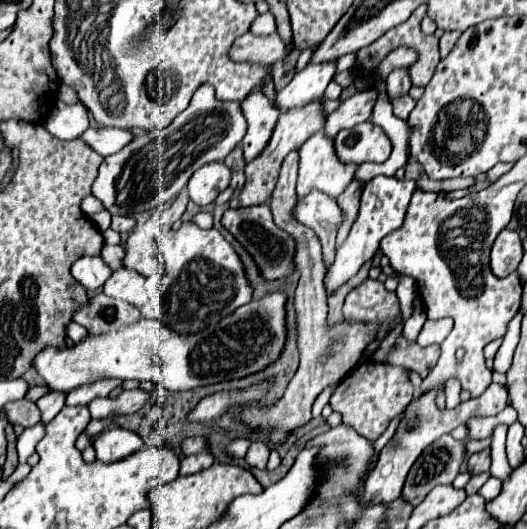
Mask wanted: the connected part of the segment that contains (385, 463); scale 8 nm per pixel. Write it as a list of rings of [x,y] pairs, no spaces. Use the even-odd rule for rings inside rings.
[[[437,384],[435,388],[431,388],[429,392],[421,394],[419,398],[413,398],[409,402],[409,406],[403,410],[403,418],[393,434],[393,438],[385,444],[385,448],[379,454],[377,466],[373,468],[373,472],[367,478],[365,484],[365,502],[391,502],[401,494],[401,486],[405,484],[405,478],[413,466],[413,462],[419,458],[419,454],[437,438],[441,438],[443,434],[449,434],[453,428],[457,428],[459,424],[465,424],[469,418],[473,416],[495,416],[499,414],[507,402],[507,388],[503,384],[491,384],[489,390],[485,390],[479,398],[471,398],[467,402],[461,402],[457,408],[447,410],[447,408],[439,408],[437,406],[437,396],[445,392],[443,384]]]

